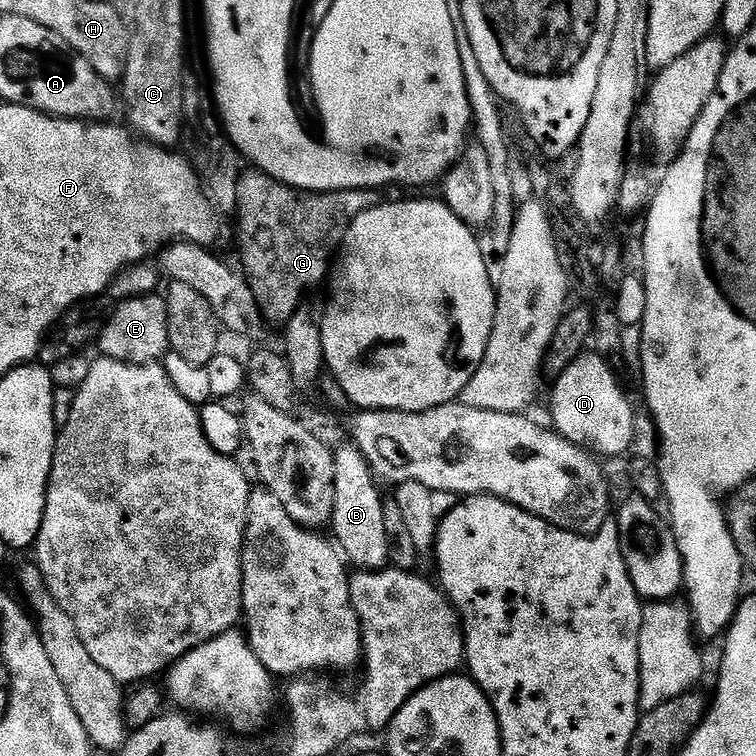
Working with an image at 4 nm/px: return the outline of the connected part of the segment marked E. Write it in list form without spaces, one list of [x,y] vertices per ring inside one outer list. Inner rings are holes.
[[[163,295],[139,296],[119,301],[112,313],[107,313],[98,337],[101,357],[127,364],[155,364],[169,355],[168,301]]]

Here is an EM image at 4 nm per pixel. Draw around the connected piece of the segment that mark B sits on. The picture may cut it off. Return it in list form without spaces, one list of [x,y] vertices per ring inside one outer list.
[[[347,447],[335,449],[334,452],[334,510],[330,531],[336,535],[335,543],[343,559],[353,569],[356,567],[356,570],[384,570],[389,567],[383,522],[384,500],[376,489],[378,481],[372,474],[372,467],[364,461],[356,447]]]

